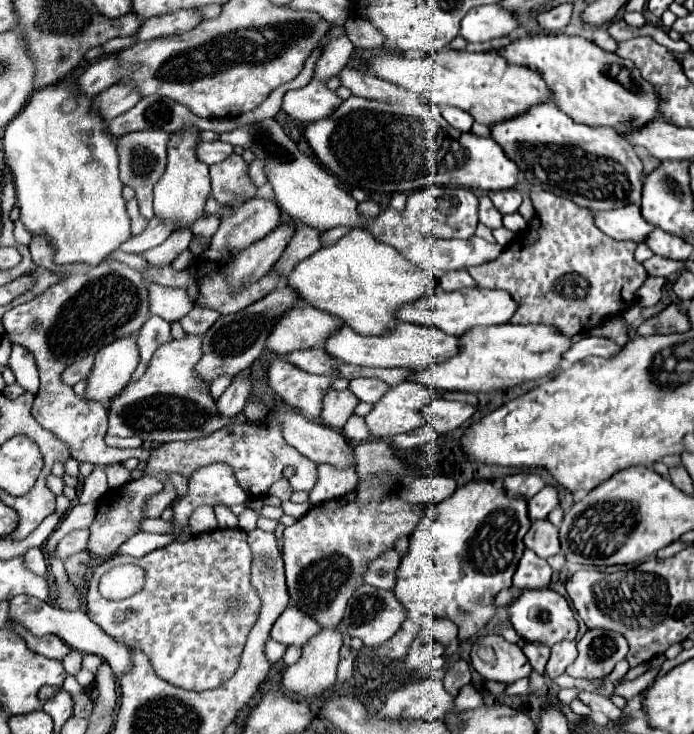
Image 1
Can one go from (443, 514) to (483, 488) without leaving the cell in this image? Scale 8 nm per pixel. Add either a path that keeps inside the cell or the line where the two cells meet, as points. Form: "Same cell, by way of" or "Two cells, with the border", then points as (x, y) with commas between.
Same cell, by way of (464, 499)

